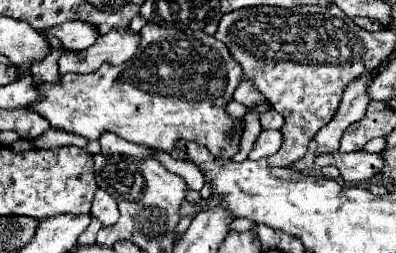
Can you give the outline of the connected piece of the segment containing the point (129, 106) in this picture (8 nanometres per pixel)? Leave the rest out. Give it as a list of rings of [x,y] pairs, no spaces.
[[[155,24],[143,26],[139,36],[141,36],[141,42],[139,42],[139,48],[137,48],[135,56],[131,60],[119,64],[119,66],[103,64],[99,70],[95,70],[91,74],[85,74],[85,76],[81,76],[81,74],[65,74],[65,76],[61,76],[61,84],[41,84],[39,82],[39,88],[45,94],[45,98],[41,102],[35,102],[33,110],[37,114],[41,114],[43,118],[47,118],[51,122],[51,126],[63,128],[63,130],[79,134],[79,136],[85,136],[87,140],[97,140],[103,132],[113,132],[113,134],[117,134],[117,136],[121,136],[121,138],[125,138],[129,142],[135,142],[135,144],[141,144],[141,146],[157,146],[157,148],[169,152],[175,160],[183,160],[183,158],[179,158],[179,154],[175,154],[175,142],[179,142],[179,138],[183,138],[183,140],[191,140],[191,142],[203,144],[209,152],[213,152],[219,158],[233,158],[239,152],[239,142],[241,142],[241,134],[243,134],[243,118],[231,118],[225,112],[225,108],[233,100],[233,92],[239,86],[239,82],[241,82],[241,68],[231,58],[227,46],[223,46],[223,42],[215,40],[213,36],[203,34],[201,30],[195,32],[195,30],[179,30],[179,28],[161,28],[161,26],[155,26]]]

